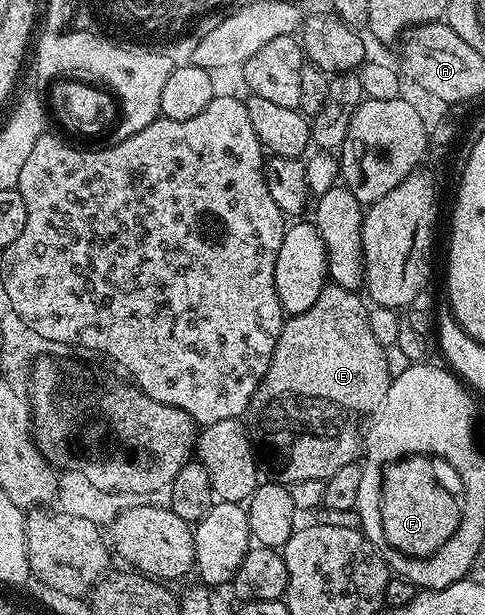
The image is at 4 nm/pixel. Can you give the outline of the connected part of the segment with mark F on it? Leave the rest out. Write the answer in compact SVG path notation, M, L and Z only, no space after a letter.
M405 456L387 465L379 495L381 530L385 530L387 544L417 560L426 560L441 550L459 525L462 490L454 466L436 457Z

